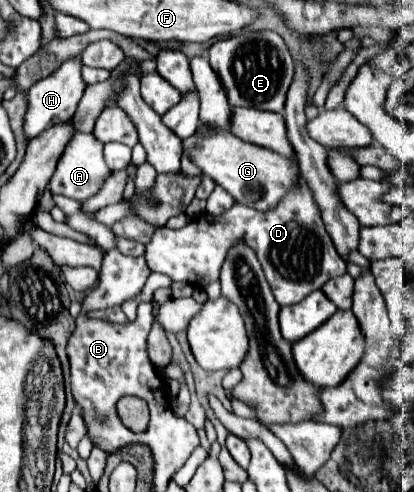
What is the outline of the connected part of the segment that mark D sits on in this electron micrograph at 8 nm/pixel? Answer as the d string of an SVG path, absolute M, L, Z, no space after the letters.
M302 176L294 188L288 190L284 200L280 200L280 206L268 212L234 204L220 216L204 214L194 218L194 222L182 230L158 228L150 240L150 246L146 246L146 262L152 272L166 274L174 282L206 288L212 280L218 280L230 244L242 238L256 252L280 306L296 304L310 292L320 290L330 278L346 274L346 262L338 256L320 218L320 210L314 204L312 190Z

